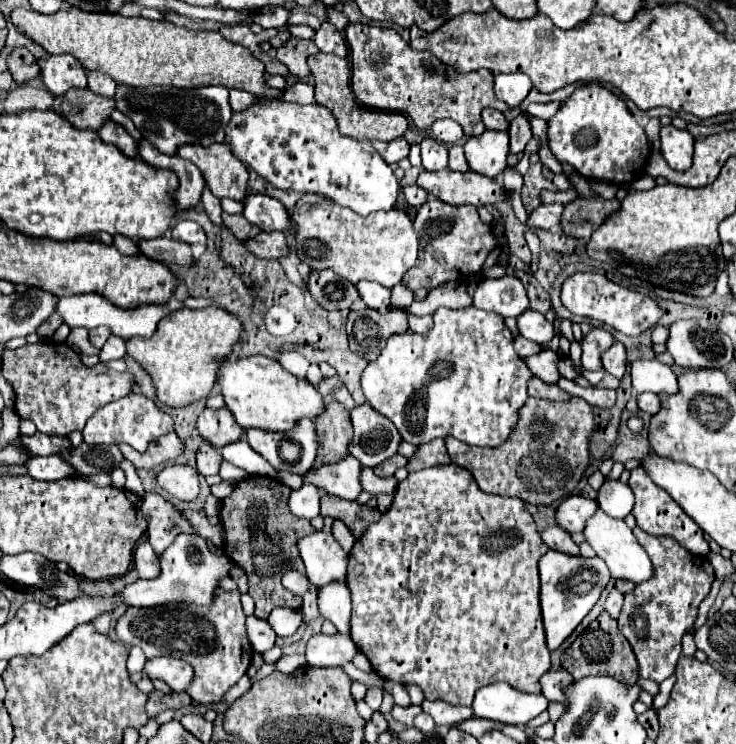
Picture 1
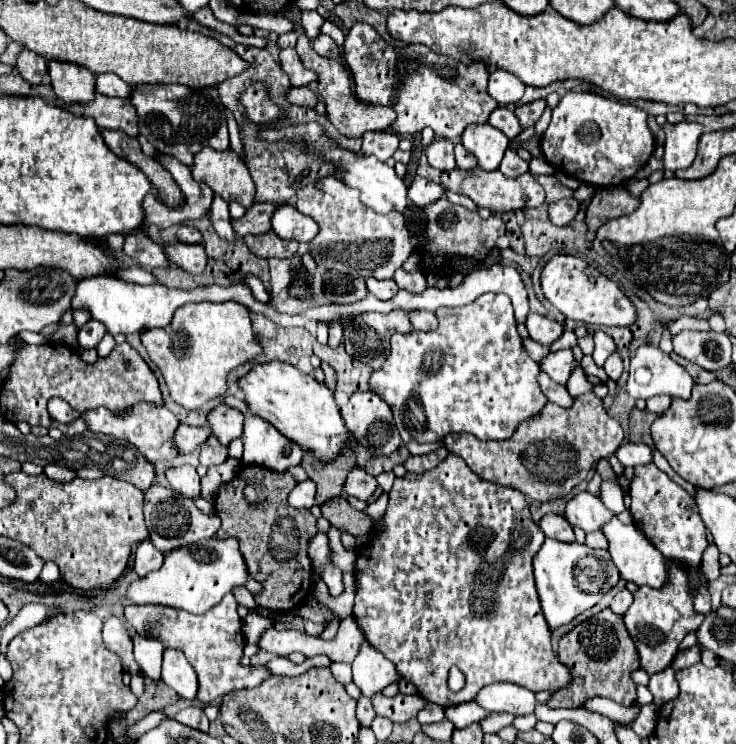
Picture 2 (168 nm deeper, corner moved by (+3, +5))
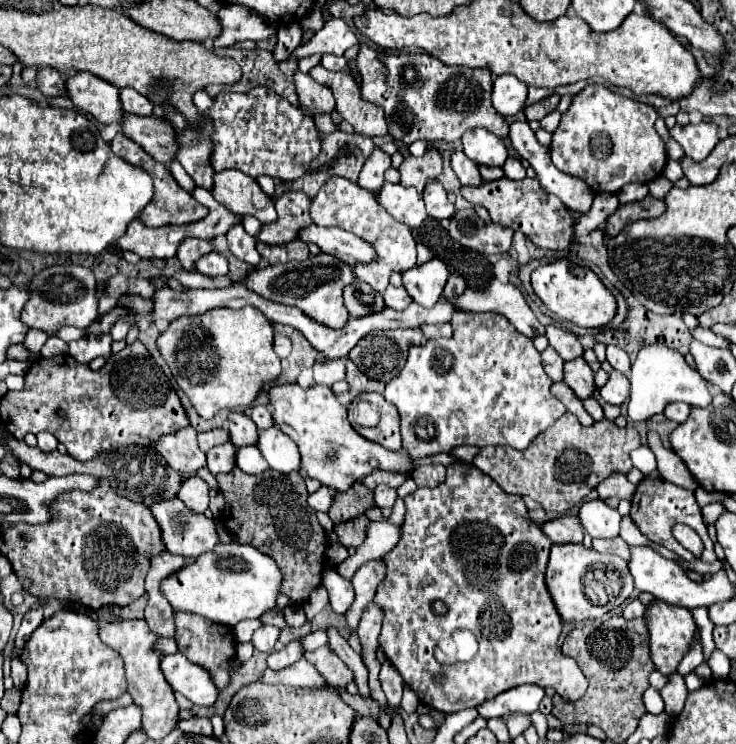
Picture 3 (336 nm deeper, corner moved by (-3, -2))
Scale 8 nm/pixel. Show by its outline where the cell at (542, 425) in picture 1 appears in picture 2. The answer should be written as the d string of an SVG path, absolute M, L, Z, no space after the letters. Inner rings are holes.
M592 393L576 397L568 409L546 403L538 415L522 421L506 441L480 441L474 435L456 433L444 437L446 449L460 455L480 479L518 489L540 503L568 495L586 479L592 465L614 455L622 441L624 431L620 423L608 417L602 399Z

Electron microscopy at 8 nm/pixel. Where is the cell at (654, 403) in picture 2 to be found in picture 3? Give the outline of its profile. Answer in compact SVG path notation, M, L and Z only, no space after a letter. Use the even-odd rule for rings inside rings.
M676 402L676 404L670 404L670 406L664 410L664 416L666 416L668 420L676 422L676 424L682 424L682 422L688 420L690 410L692 410L690 404L686 404L686 402Z

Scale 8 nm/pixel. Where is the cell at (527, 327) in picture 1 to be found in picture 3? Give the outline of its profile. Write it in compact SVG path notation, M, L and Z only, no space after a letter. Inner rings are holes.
M546 326L546 338L548 338L550 346L562 356L564 362L578 358L584 352L582 344L578 342L578 336L572 334L572 332L566 332L558 326Z

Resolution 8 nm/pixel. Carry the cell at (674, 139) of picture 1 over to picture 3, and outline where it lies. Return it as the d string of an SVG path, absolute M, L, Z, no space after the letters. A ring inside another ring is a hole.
M700 122L688 126L676 124L674 128L670 128L670 136L684 148L686 156L690 156L692 160L704 160L720 140L718 126L714 122Z

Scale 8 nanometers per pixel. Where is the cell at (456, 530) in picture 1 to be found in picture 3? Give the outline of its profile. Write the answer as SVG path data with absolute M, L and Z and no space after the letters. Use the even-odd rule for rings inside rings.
M452 464L448 466L446 482L442 486L418 488L414 494L406 496L404 502L408 512L402 524L402 536L396 548L384 558L388 572L378 586L374 600L384 610L380 646L406 684L418 694L420 702L426 702L430 708L442 714L452 714L464 708L476 708L518 684L538 684L542 688L552 686L556 694L566 700L582 698L588 682L574 658L564 656L558 648L562 620L544 580L552 540L540 530L538 524L530 520L522 496L506 494L476 466ZM460 558L474 560L474 568L470 570L474 570L484 584L472 586L466 580ZM482 558L496 558L498 568L494 574L488 564L482 562ZM432 600L444 600L448 604L448 614L436 616L430 608ZM456 628L468 628L476 634L480 646L478 654L470 662L440 664L434 658L434 646L440 642L440 638L448 638ZM438 674L446 676L440 684L432 678Z

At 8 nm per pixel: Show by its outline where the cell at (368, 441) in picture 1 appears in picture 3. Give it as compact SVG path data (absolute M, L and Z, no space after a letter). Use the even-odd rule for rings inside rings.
M362 394L348 406L348 420L372 442L382 444L388 450L400 450L400 416L394 404L382 394Z

